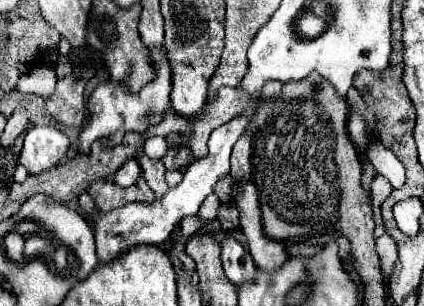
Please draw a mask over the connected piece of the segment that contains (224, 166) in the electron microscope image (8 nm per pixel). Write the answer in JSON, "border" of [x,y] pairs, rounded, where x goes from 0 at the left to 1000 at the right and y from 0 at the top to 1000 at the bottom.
{"border":[[[587,353],[587,359],[568,366],[564,379],[554,379],[550,392],[540,392],[535,405],[526,405],[521,418],[502,425],[498,451],[493,451],[493,510],[450,529],[446,549],[436,556],[432,595],[413,614],[399,614],[399,627],[384,641],[384,654],[361,660],[361,673],[314,660],[314,667],[295,667],[290,680],[271,680],[267,693],[252,693],[252,699],[229,693],[229,706],[215,725],[224,745],[229,837],[233,837],[238,863],[281,843],[285,830],[295,830],[300,817],[309,817],[314,804],[328,804],[328,797],[361,797],[361,804],[389,797],[389,784],[403,771],[403,745],[417,739],[417,725],[427,725],[427,712],[465,699],[483,641],[502,627],[507,595],[517,582],[526,582],[531,569],[540,569],[545,484],[564,458],[564,444],[578,431],[578,418],[587,412],[597,373],[601,373],[601,353]]]}

